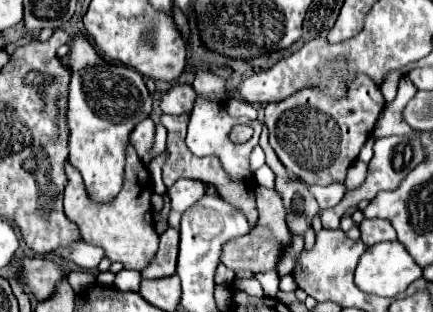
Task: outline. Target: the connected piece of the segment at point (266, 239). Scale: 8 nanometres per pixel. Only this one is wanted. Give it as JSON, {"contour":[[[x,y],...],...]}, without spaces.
{"contour":[[[254,187],[254,195],[256,207],[258,213],[260,213],[258,225],[254,227],[254,231],[226,243],[224,249],[222,249],[220,261],[232,271],[250,271],[250,273],[276,271],[278,261],[280,261],[280,257],[284,253],[284,247],[288,247],[292,243],[292,235],[290,235],[290,231],[286,227],[286,221],[284,221],[286,211],[284,211],[280,195],[274,189],[266,189],[266,187]]]}

